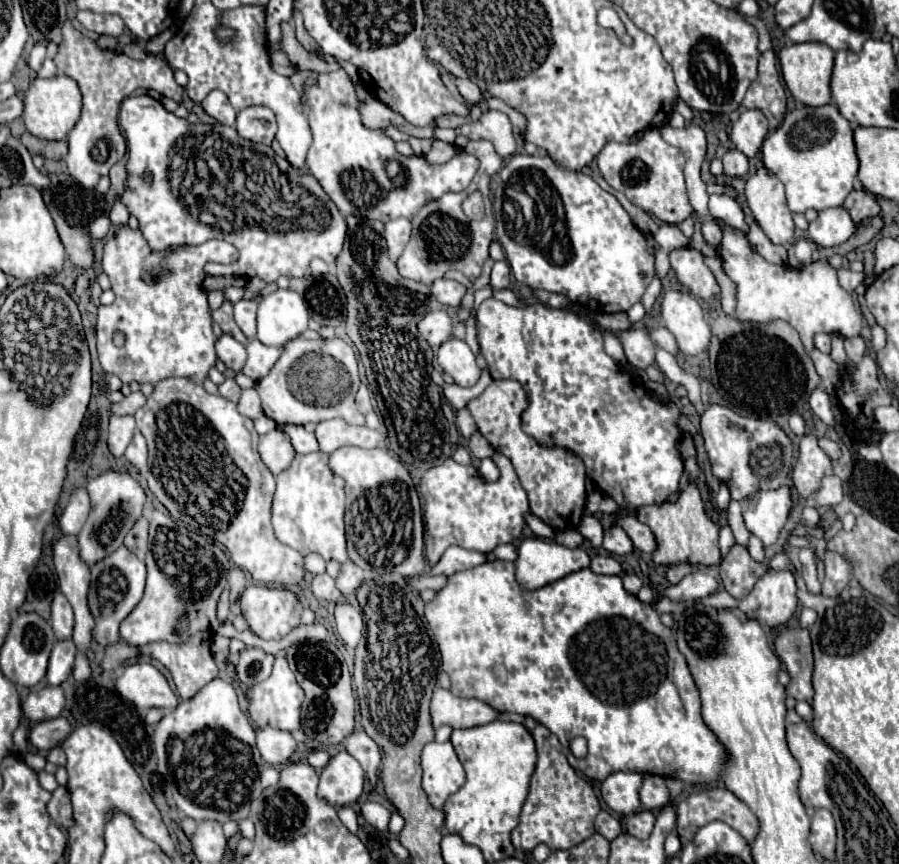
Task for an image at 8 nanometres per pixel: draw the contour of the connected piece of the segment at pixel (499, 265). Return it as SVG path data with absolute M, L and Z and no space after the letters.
M496 261L490 275L490 285L494 291L506 289L510 285L510 267L506 261Z

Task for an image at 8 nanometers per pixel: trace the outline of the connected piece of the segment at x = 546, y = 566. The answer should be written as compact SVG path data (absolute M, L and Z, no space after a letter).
M526 539L522 541L520 549L518 549L518 559L516 559L516 579L524 589L540 589L548 583L554 583L574 571L580 571L584 567L590 565L590 557L584 549L576 547L564 547L556 541L544 541L544 539Z

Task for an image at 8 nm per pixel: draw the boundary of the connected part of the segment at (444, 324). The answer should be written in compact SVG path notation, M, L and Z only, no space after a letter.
M434 311L428 313L420 323L418 323L418 333L430 343L430 347L440 347L446 339L452 335L452 319L444 311Z

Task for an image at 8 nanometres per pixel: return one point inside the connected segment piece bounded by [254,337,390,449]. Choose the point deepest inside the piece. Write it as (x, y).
(316, 379)

